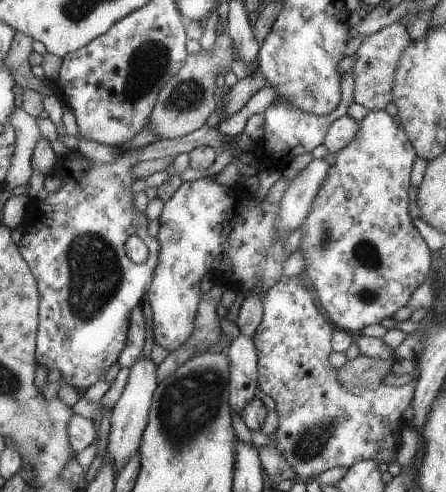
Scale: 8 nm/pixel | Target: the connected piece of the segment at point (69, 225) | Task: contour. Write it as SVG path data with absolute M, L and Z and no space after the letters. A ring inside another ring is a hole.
M146 122L130 141L119 145L122 153L112 163L92 163L81 156L73 161L68 159L69 163L64 163L62 167L71 165L70 175L61 179L60 187L48 192L44 199L29 200L29 204L36 209L34 213L30 211L30 215L36 219L31 221L24 217L21 222L24 234L16 247L34 276L38 289L36 363L48 371L59 372L66 385L83 392L102 379L106 371L117 362L118 354L124 349L130 310L139 304L158 263L158 240L146 232L145 213L136 213L132 209L135 193L130 191L130 185L134 182L130 169L137 159L128 155L128 151L140 149L158 139L154 133L150 133ZM130 235L136 235L144 241L149 253L144 263L133 263L126 256L124 241Z

